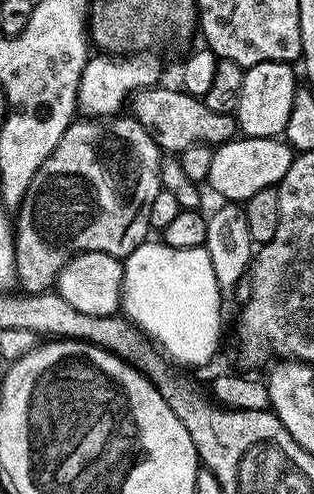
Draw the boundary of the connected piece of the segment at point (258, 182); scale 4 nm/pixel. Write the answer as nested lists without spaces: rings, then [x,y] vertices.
[[[237,135],[225,145],[215,146],[210,159],[210,171],[206,182],[218,196],[228,203],[243,203],[258,191],[279,186],[281,179],[290,171],[294,150],[280,137],[246,137]]]

